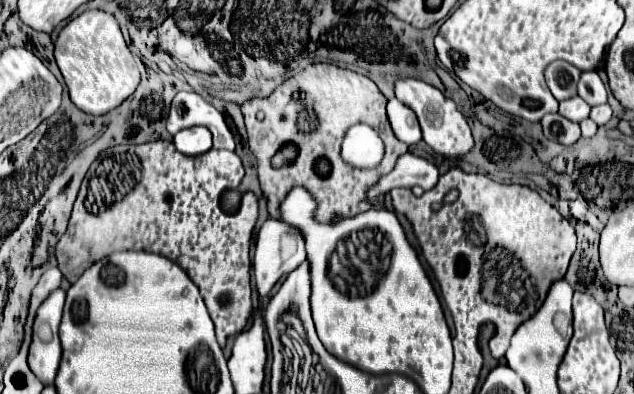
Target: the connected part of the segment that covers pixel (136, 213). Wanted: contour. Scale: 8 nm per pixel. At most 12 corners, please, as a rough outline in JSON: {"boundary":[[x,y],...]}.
{"boundary":[[137,151],[125,249],[185,269],[219,345],[253,309],[259,199],[231,151]]}

